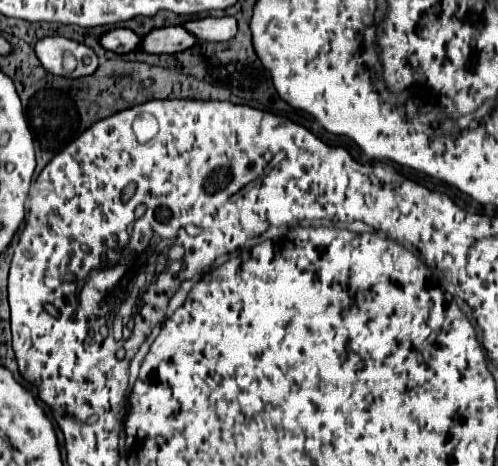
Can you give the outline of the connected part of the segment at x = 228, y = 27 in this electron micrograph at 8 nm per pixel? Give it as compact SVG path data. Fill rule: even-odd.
M223 16L223 18L201 18L183 24L193 32L199 40L215 40L215 42L225 42L231 40L237 34L237 20L233 16Z

